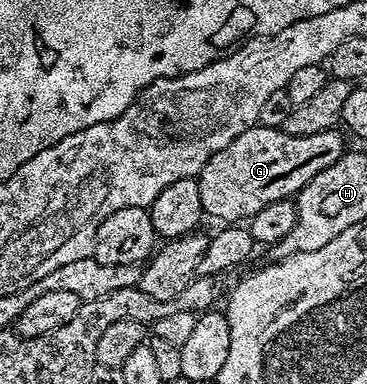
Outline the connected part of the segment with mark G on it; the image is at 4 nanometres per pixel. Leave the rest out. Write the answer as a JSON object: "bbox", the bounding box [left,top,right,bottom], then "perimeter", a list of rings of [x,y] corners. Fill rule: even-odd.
{"bbox":[197,123,346,223],"perimeter":[[[260,123],[243,131],[223,151],[211,155],[211,159],[197,174],[201,212],[206,218],[218,217],[221,223],[233,223],[242,217],[248,218],[261,209],[262,203],[284,201],[292,198],[304,185],[311,183],[319,171],[331,167],[346,152],[345,141],[337,129],[328,129],[319,135],[287,135],[280,127],[272,129]]]}

